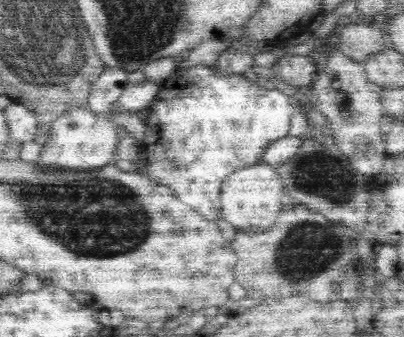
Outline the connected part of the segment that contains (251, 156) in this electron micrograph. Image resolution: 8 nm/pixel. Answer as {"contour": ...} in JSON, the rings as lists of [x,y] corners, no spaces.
{"contour":[[[213,65],[178,68],[159,85],[159,94],[153,99],[149,116],[144,119],[147,126],[145,140],[140,142],[137,160],[128,166],[131,170],[139,170],[139,174],[152,183],[163,185],[205,218],[223,220],[219,206],[219,190],[223,180],[240,168],[257,164],[270,143],[286,138],[292,117],[298,109],[292,104],[292,98],[278,89],[264,89],[244,75],[223,74]]]}

